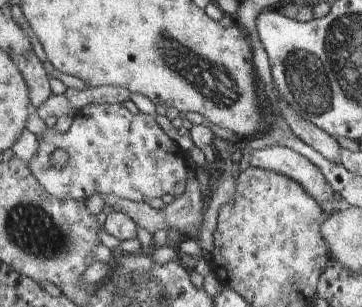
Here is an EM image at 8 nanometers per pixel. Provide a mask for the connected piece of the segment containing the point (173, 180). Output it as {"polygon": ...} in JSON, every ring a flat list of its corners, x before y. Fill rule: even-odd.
{"polygon":[[90,103,75,112,73,122,67,132,59,132,49,125,44,134,38,136,39,150,33,161,29,162,30,170,50,195,58,199,72,198,78,201,92,194,113,195,130,201,149,202,152,198,164,198,173,195,181,196,187,190,187,166,181,154,175,152,175,142,159,128,153,116,146,113,133,114,120,103],[55,149,68,152,68,165,62,169,50,161]]}

